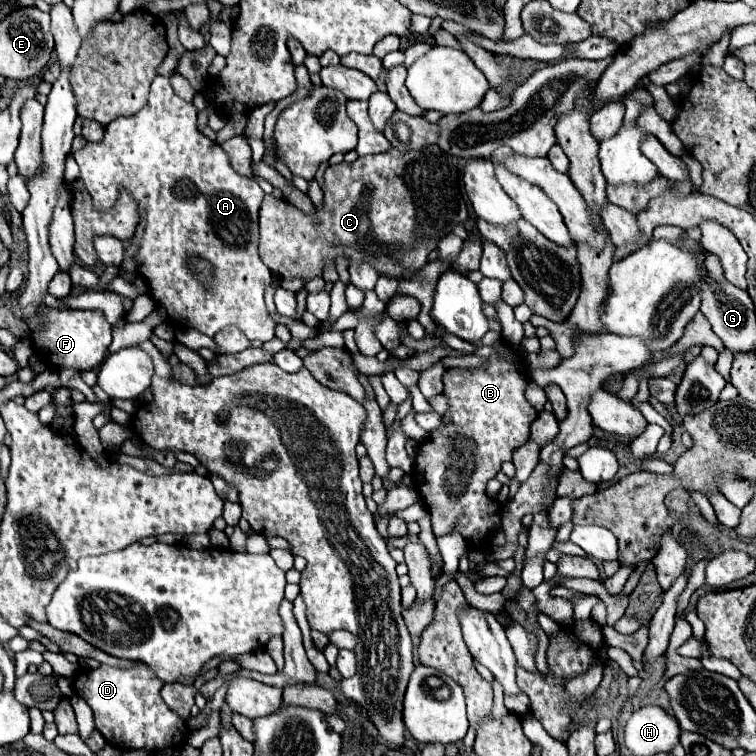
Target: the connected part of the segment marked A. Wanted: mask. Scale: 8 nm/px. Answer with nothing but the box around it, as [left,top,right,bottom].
[72,70,276,343]

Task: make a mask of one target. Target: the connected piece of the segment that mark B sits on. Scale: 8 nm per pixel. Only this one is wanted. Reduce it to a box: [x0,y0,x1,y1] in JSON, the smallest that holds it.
[414,355,538,541]

